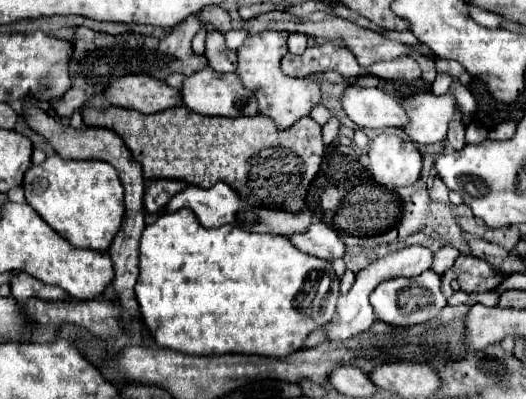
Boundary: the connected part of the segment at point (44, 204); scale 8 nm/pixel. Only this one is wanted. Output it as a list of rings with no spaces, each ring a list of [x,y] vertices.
[[[51,155],[25,173],[23,189],[27,203],[73,247],[107,251],[125,215],[119,173],[105,161],[69,161]]]

